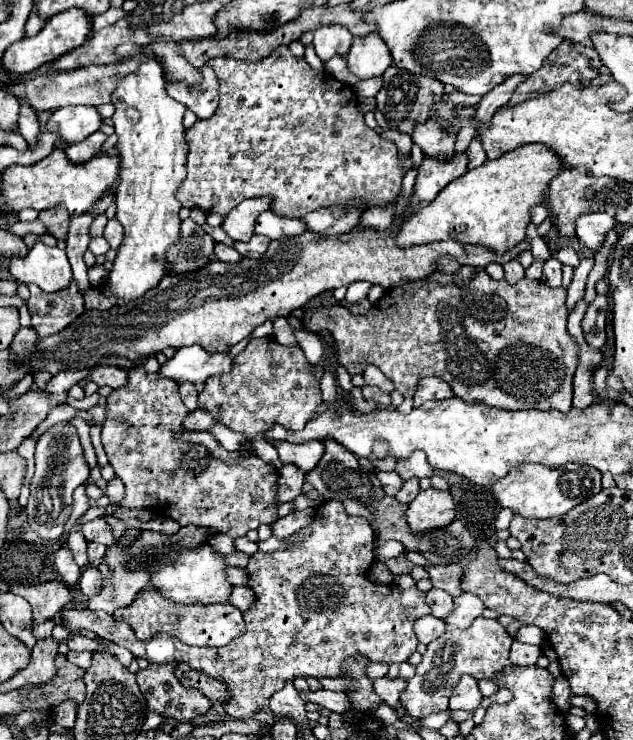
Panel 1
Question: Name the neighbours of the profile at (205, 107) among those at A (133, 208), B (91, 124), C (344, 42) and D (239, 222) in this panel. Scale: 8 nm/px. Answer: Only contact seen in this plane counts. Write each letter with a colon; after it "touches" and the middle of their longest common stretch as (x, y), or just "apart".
A: touches (172, 96)
B: apart
C: apart
D: apart

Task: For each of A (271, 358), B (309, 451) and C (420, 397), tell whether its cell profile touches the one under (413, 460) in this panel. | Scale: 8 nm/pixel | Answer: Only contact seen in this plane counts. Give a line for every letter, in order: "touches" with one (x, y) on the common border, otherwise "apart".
A: apart
B: apart
C: apart

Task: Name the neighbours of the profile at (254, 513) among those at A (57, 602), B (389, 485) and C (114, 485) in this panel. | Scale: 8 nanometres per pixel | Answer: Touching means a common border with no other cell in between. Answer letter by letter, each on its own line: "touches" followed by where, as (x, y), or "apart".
A: apart
B: apart
C: touches (123, 487)

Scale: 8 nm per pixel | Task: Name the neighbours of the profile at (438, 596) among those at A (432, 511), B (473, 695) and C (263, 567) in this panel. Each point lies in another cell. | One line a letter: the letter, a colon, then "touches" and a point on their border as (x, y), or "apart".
A: apart
B: apart
C: touches (427, 604)

